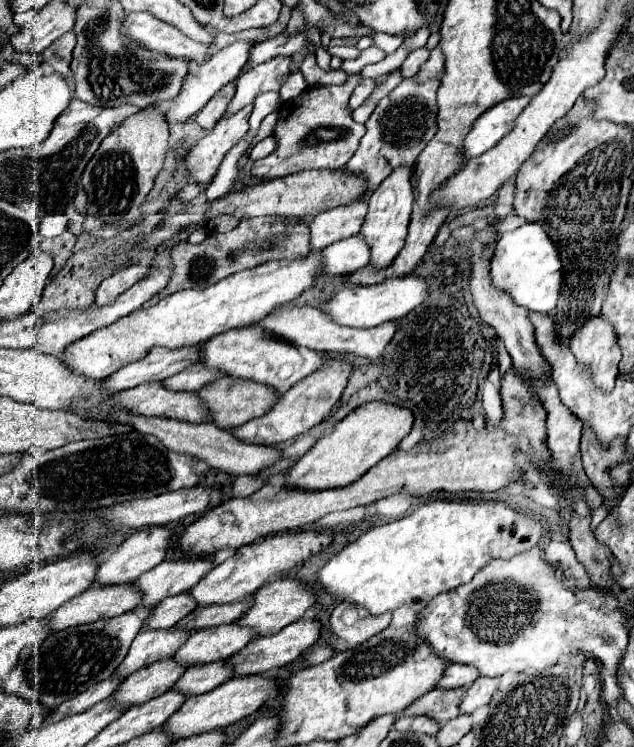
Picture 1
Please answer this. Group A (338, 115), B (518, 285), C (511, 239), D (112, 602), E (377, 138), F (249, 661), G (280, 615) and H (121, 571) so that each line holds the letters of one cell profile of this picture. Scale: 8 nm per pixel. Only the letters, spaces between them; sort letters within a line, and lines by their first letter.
A
B C
D
E
F
G
H

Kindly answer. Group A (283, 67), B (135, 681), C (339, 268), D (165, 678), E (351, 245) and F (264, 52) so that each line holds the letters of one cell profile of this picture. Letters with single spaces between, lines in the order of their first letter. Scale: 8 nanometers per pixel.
A
B D
C E
F

